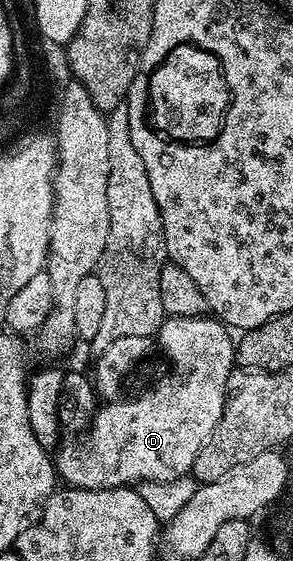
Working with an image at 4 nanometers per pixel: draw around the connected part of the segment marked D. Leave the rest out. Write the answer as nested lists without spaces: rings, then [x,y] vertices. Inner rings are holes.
[[[168,317],[160,326],[159,339],[165,357],[172,362],[172,372],[157,387],[142,392],[137,399],[124,397],[119,401],[105,402],[92,418],[86,434],[80,437],[85,439],[77,443],[64,441],[59,444],[54,455],[54,466],[57,476],[63,482],[65,479],[68,487],[97,491],[111,487],[132,487],[144,482],[172,483],[191,472],[198,453],[202,453],[208,444],[208,438],[214,433],[224,412],[228,378],[237,366],[234,335],[215,317]]]

